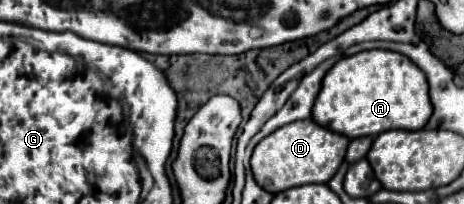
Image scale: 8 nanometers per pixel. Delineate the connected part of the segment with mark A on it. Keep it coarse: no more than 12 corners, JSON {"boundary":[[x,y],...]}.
{"boundary":[[385,49],[325,75],[317,125],[349,139],[421,129],[425,73]]}

